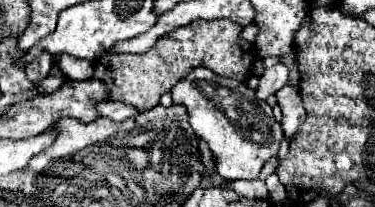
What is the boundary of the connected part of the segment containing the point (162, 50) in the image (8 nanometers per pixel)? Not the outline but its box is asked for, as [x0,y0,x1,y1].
[94,20,256,112]

